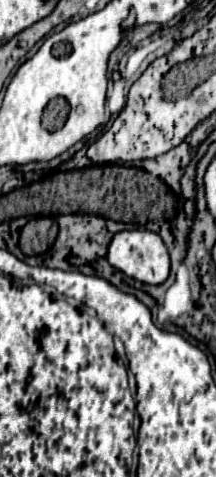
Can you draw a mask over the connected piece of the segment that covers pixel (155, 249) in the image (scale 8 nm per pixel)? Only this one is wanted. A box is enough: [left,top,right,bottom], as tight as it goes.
[108,231,170,285]

